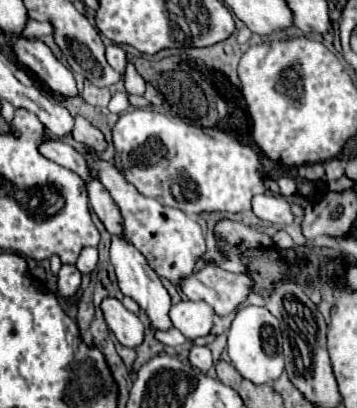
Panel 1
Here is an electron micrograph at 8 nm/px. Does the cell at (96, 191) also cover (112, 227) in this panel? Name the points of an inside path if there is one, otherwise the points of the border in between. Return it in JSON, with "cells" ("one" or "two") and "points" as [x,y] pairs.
{"cells":"one","points":[[107,208]]}

